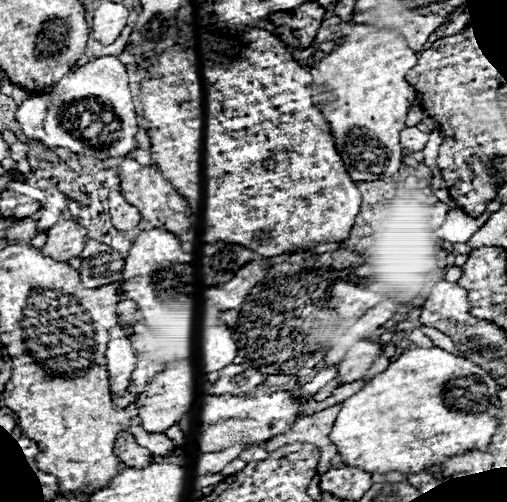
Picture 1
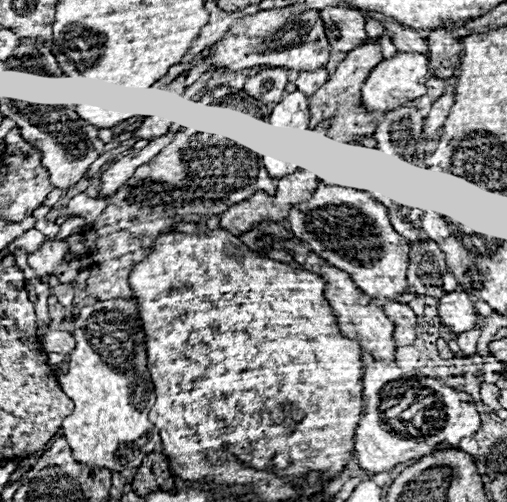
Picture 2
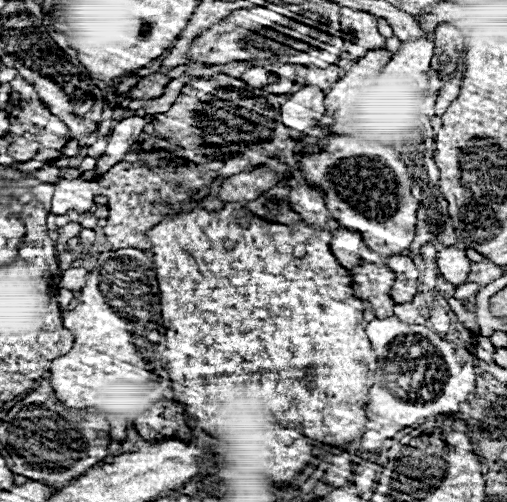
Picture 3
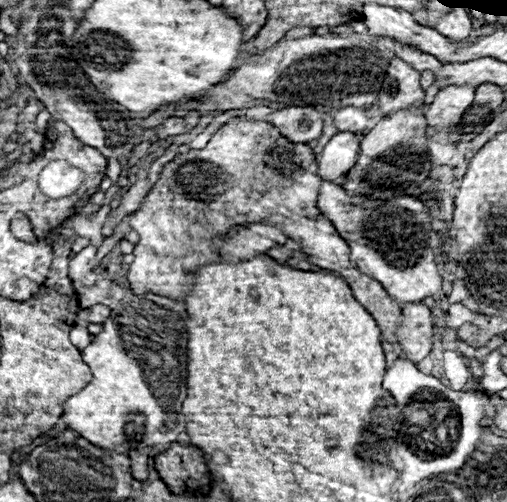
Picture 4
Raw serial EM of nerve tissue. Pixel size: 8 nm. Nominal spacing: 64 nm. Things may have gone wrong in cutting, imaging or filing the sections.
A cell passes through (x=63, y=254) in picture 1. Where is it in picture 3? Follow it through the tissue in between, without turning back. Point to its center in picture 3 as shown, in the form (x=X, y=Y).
(x=453, y=265)

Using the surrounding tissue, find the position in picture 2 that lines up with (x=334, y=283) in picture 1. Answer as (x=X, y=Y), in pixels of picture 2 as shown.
(x=171, y=187)

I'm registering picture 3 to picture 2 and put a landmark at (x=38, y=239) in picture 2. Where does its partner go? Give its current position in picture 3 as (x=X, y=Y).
(x=60, y=182)

